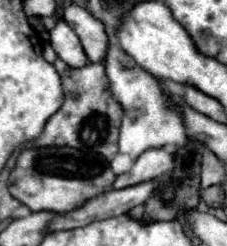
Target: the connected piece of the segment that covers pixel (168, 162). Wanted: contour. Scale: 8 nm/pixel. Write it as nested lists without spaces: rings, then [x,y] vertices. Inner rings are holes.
[[[150,148],[150,150],[142,152],[142,156],[136,158],[130,172],[120,174],[116,178],[114,188],[126,188],[126,186],[134,186],[134,184],[140,184],[146,180],[166,176],[166,172],[170,172],[170,168],[174,168],[174,154],[166,152],[164,148]]]

